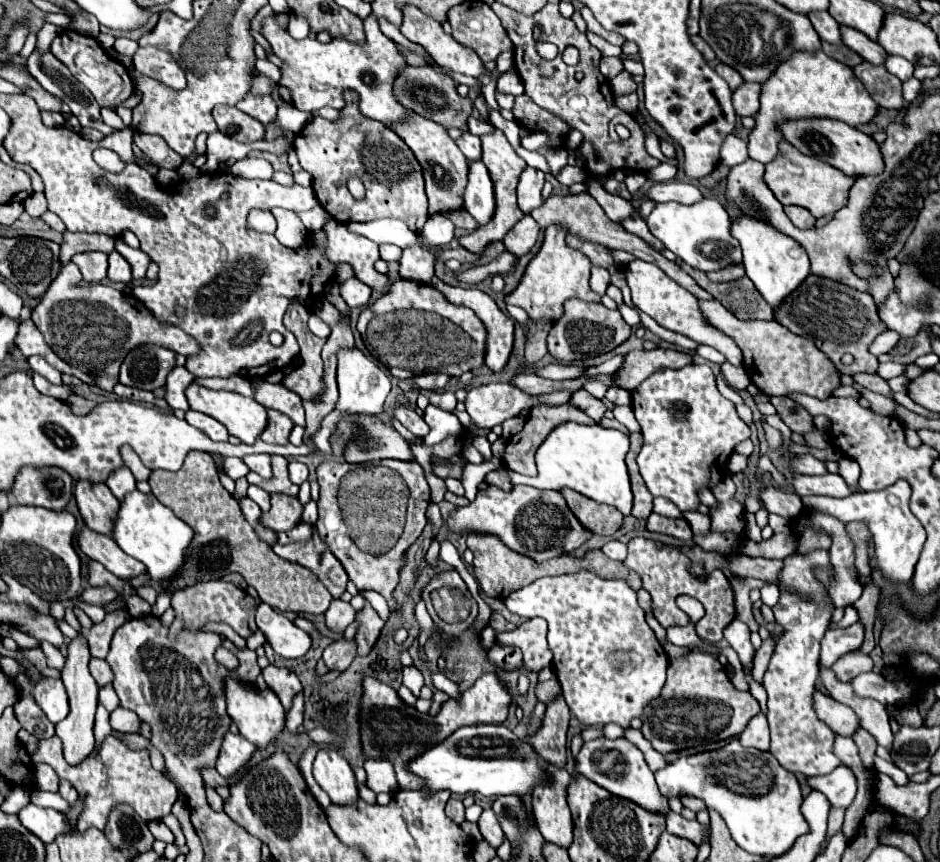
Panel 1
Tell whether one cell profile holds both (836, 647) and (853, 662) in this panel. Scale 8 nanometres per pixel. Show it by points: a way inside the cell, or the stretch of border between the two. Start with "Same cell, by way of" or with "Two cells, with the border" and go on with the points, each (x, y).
Two cells, with the border (832, 668), (832, 665), (836, 661), (838, 661), (840, 657), (843, 657), (848, 653), (857, 651)

